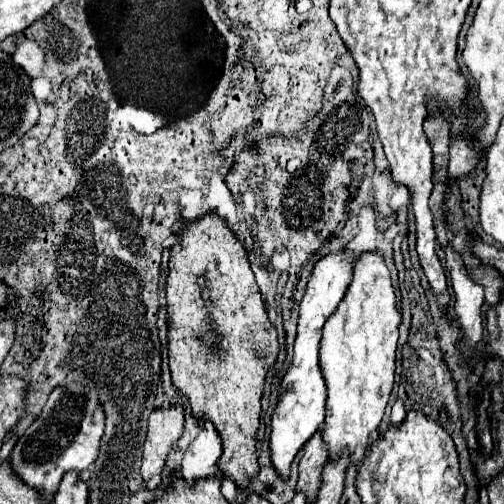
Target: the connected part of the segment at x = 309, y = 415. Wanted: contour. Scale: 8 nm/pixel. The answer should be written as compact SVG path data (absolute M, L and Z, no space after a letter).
M336 251L324 255L320 261L316 261L306 295L300 301L300 319L298 319L298 335L294 341L294 359L292 367L282 379L280 385L280 403L272 415L270 425L270 451L272 451L272 463L282 479L290 473L290 463L300 451L300 447L322 427L324 415L326 415L326 381L324 373L320 369L320 337L322 327L326 319L334 313L338 303L342 301L350 281L352 281L352 269L354 269L356 257L346 255L346 251Z

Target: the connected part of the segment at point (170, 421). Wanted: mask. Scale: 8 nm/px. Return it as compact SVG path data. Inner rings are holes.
M180 405L170 407L170 409L156 409L150 415L144 455L142 455L142 467L140 467L144 485L150 491L156 491L158 485L162 483L162 471L164 471L166 457L172 445L180 439L182 431L184 431L184 411Z

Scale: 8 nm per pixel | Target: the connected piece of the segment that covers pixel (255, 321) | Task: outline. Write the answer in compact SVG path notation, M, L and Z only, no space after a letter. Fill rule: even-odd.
M206 213L204 217L196 219L196 221L186 221L184 229L180 231L180 237L182 241L176 243L170 251L170 275L168 275L168 281L166 281L166 299L168 299L168 359L170 359L170 371L172 371L172 385L176 389L176 393L184 395L186 401L190 403L192 407L192 415L194 419L198 421L198 425L202 425L204 421L212 421L212 425L216 425L216 431L220 433L220 439L222 439L222 457L218 461L218 475L220 477L226 477L230 481L236 483L238 489L246 489L248 483L258 475L260 471L260 465L258 465L258 455L256 455L256 433L258 433L258 425L260 425L260 399L262 399L262 393L264 393L264 385L266 385L266 375L268 371L274 369L276 365L276 359L278 359L278 351L280 351L280 343L278 343L278 335L276 335L276 329L272 327L270 319L268 319L268 313L266 313L266 307L264 307L264 301L260 297L260 289L258 289L258 283L254 279L254 273L250 269L250 263L248 263L248 255L244 251L244 245L236 239L236 235L228 229L226 221L220 219L218 215L214 213Z

